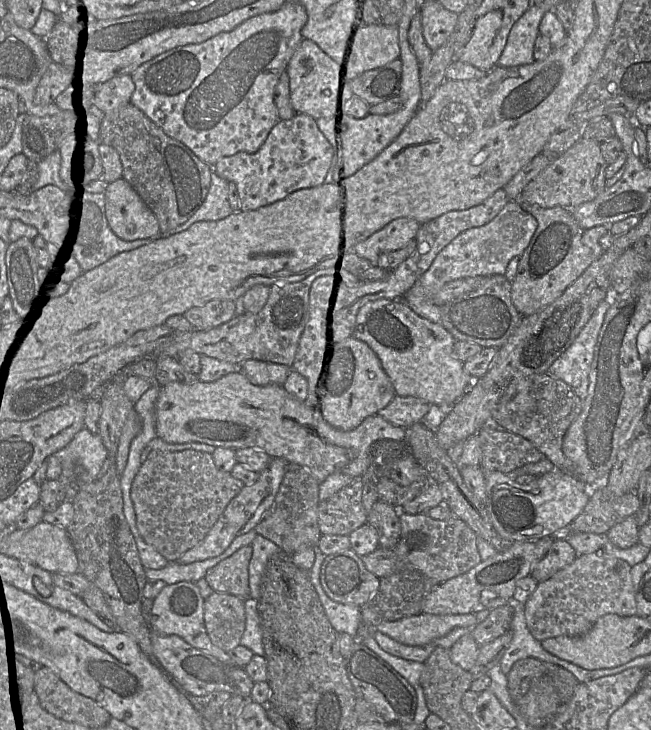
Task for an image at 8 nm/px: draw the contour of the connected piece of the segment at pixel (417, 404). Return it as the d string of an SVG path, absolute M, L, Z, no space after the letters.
M395 395L392 401L377 414L393 425L409 429L414 424L422 422L430 405L416 397Z

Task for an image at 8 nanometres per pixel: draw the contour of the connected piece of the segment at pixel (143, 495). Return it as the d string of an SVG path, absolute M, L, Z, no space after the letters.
M151 449L146 460L139 468L134 480L132 482L130 497L134 505L136 515L137 529L143 538L143 540L150 546L152 546L159 554L161 554L168 562L177 561L187 550L198 545L206 536L210 528L215 524L220 515L223 513L229 502L237 496L241 490L245 487L245 484L240 480L231 476L228 472L222 472L217 469L213 457L210 453L201 452L197 450L183 450L183 451L161 451Z

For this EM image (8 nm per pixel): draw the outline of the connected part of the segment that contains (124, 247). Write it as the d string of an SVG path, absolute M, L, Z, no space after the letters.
M79 190L65 198L65 209L69 217L70 246L74 253L74 262L82 275L89 274L117 254L145 246L149 241L149 239L125 241L112 232L106 219L103 194L91 194L85 190Z

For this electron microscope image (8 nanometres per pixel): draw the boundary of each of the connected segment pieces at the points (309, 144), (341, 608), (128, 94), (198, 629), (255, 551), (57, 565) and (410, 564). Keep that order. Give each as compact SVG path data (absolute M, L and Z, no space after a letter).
M295 113L292 118L276 123L257 152L238 152L220 158L212 168L221 178L235 183L240 210L251 211L282 200L297 190L323 184L324 170L328 169L329 162L329 143L317 127L316 120Z
M316 548L315 561L309 571L310 582L315 589L324 612L334 630L339 633L347 633L355 638L360 634L363 625L360 607L333 601L325 593L321 581L320 572L325 555Z
M131 75L114 77L99 87L96 109L102 117L114 116L121 107L130 103L134 90Z
M180 581L166 584L158 596L153 599L147 621L151 631L164 635L177 635L186 643L197 648L225 664L232 664L229 655L215 646L206 632L204 623L204 598L195 583Z
M256 535L252 544L252 556L249 562L248 579L250 595L253 599L259 600L261 580L269 560L275 555L283 553L282 550L272 541L261 535Z
M45 521L27 530L13 530L1 545L7 560L24 560L50 573L77 573L78 559L66 529Z
M400 513L401 534L393 549L383 547L362 557L364 566L378 578L401 569L416 569L438 583L466 573L482 559L477 548L477 535L461 519L435 520L427 514Z

